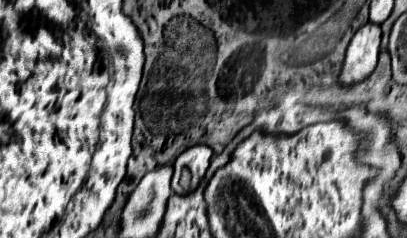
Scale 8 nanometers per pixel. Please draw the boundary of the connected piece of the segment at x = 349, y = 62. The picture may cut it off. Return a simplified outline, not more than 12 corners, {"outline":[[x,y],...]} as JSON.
{"outline":[[368,22],[346,50],[338,82],[354,86],[376,68],[380,26]]}

